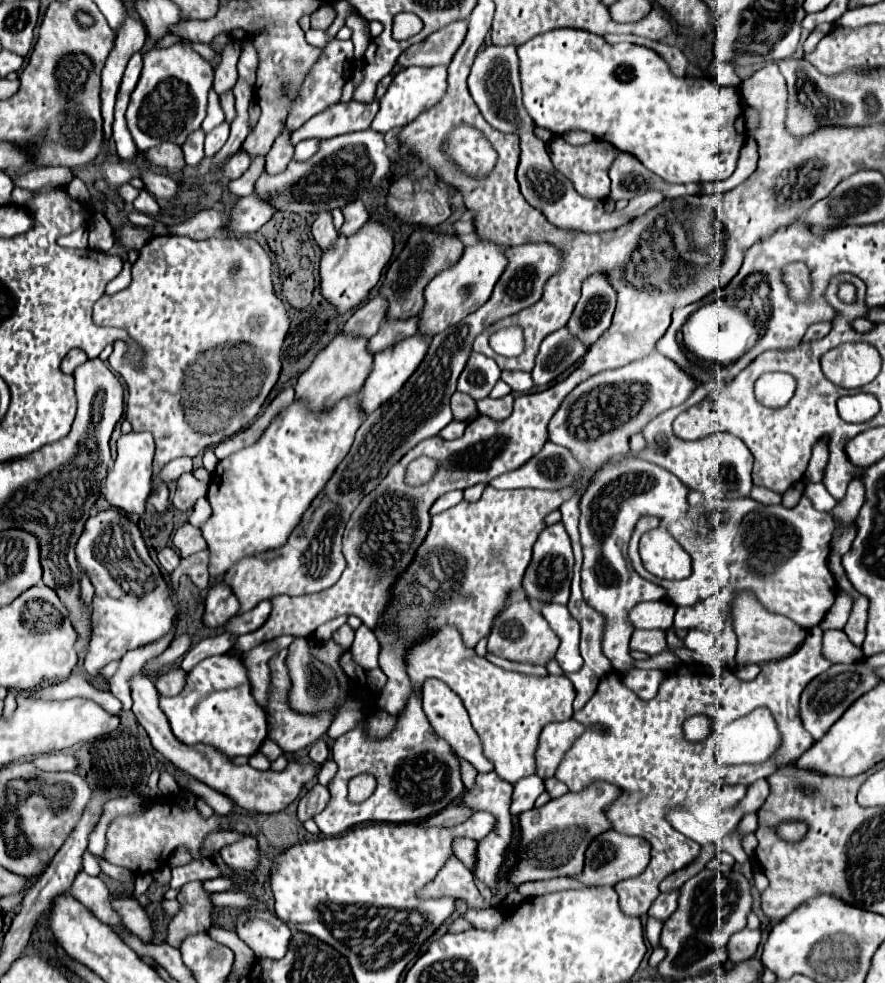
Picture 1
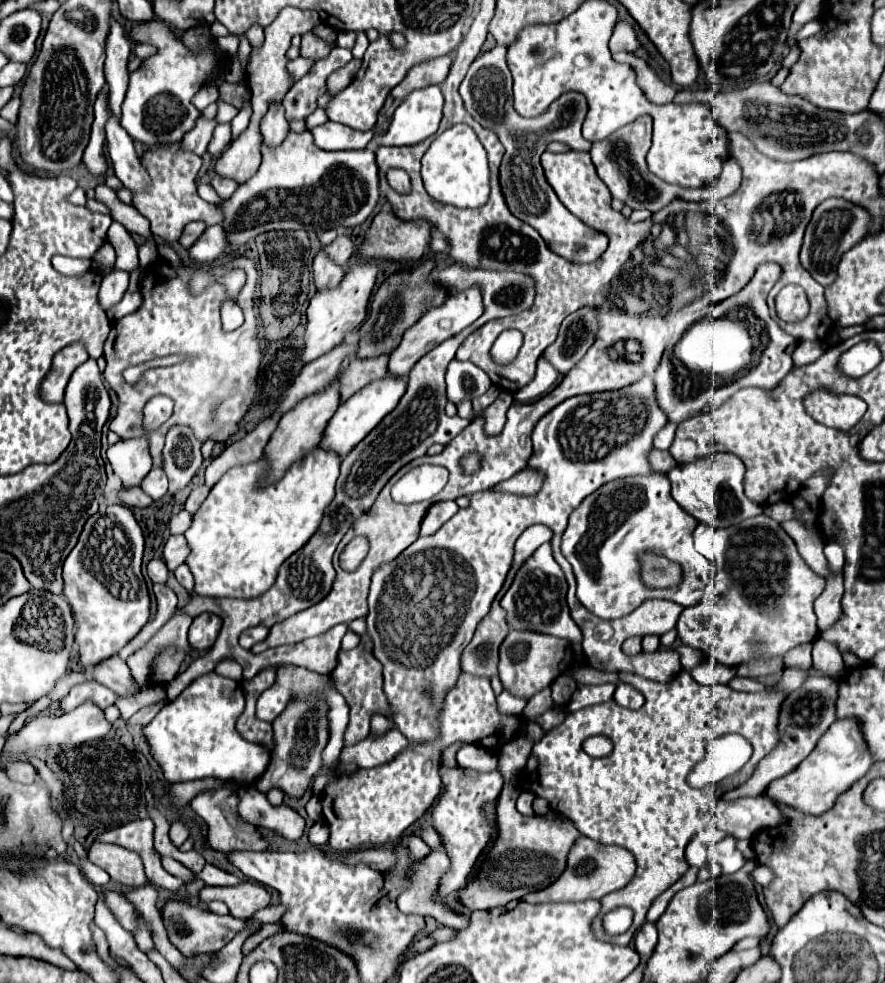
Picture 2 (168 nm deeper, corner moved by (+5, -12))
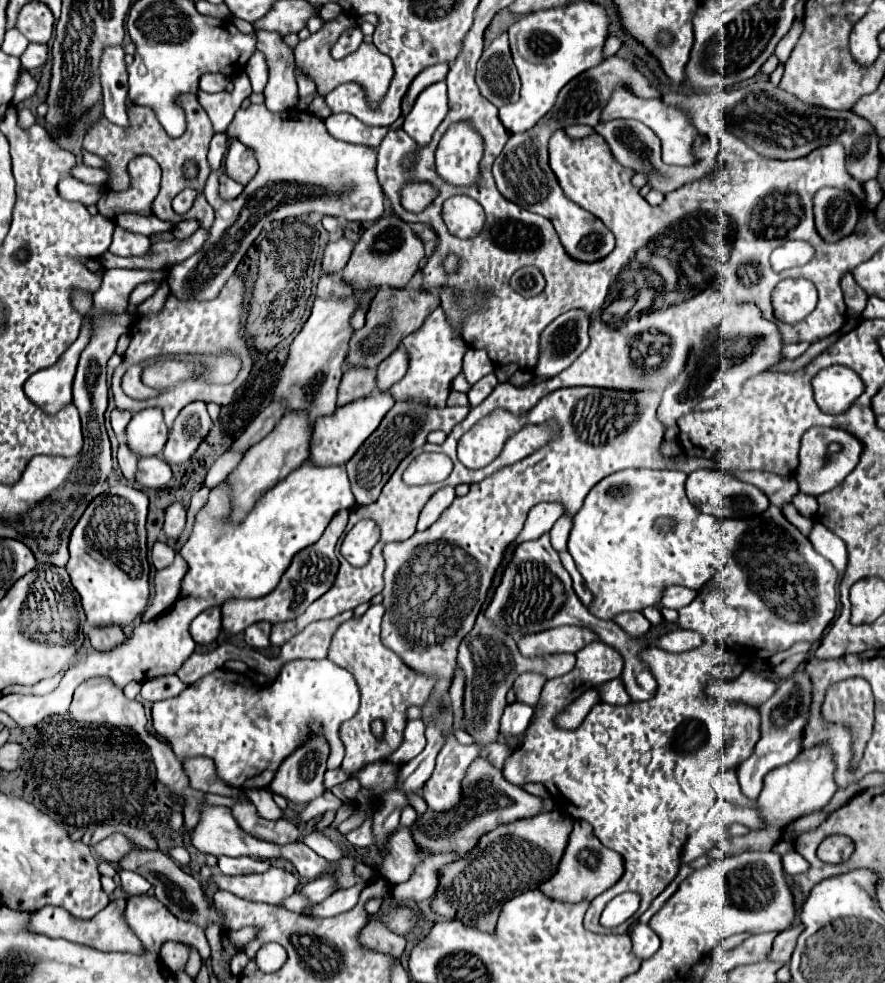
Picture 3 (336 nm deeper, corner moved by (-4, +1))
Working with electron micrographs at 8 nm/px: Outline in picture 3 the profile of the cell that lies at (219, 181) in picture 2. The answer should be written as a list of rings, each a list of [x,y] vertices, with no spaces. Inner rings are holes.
[[[227,175],[221,177],[221,181],[219,181],[219,197],[223,197],[225,201],[229,201],[229,199],[235,199],[241,191],[243,191],[243,187],[239,183],[235,183]]]

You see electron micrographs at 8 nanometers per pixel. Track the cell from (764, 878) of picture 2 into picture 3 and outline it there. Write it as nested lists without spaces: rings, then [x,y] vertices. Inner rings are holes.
[[[793,851],[793,853],[783,855],[783,869],[785,869],[785,873],[789,873],[793,877],[793,875],[799,875],[799,873],[805,873],[809,869],[809,863]]]

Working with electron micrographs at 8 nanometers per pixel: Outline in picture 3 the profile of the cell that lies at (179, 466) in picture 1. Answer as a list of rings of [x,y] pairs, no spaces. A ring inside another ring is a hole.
[[[141,457],[137,463],[137,485],[147,489],[163,487],[171,479],[171,467],[161,457]]]

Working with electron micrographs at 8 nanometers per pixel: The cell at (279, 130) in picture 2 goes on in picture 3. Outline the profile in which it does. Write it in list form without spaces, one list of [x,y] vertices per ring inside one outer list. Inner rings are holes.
[[[255,31],[257,51],[265,55],[269,81],[265,87],[265,105],[273,113],[283,113],[295,107],[297,81],[293,49],[285,43],[283,35],[271,31]]]

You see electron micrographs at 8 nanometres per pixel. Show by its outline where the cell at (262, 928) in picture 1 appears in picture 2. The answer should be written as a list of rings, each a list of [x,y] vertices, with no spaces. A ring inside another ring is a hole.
[[[174,900],[174,902],[168,902],[164,906],[164,912],[162,912],[162,920],[164,920],[164,926],[168,930],[168,938],[170,942],[188,958],[192,956],[198,956],[198,954],[206,954],[206,952],[218,952],[220,948],[224,948],[236,934],[240,934],[242,930],[248,928],[246,920],[242,918],[234,918],[230,914],[226,916],[218,916],[218,914],[212,914],[208,910],[202,910],[202,908],[196,908],[196,906],[190,906],[186,904],[184,900]]]

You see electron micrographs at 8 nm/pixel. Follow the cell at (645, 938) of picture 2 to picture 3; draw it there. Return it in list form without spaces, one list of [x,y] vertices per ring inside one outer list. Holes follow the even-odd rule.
[[[637,923],[629,935],[631,935],[631,943],[633,943],[633,953],[641,961],[651,957],[661,945],[661,941],[653,933],[653,929],[649,925],[643,925],[643,923]]]

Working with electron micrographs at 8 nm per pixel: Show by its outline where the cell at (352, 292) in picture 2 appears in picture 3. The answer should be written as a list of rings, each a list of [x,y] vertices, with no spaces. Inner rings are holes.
[[[331,297],[327,301],[315,301],[309,319],[289,345],[289,357],[281,369],[281,377],[277,379],[273,401],[285,401],[285,405],[289,405],[289,411],[307,411],[309,425],[313,425],[317,417],[331,415],[337,409],[337,387],[345,369],[343,365],[349,351],[349,339],[353,333],[349,319],[357,307],[359,305],[355,297]]]

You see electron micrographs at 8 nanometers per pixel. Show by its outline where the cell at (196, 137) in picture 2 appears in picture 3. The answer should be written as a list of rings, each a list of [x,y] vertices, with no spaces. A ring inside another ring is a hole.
[[[245,73],[237,75],[233,91],[221,91],[221,93],[205,93],[199,89],[197,99],[201,107],[207,111],[209,119],[213,121],[215,131],[225,131],[229,123],[233,121],[235,111],[241,107],[243,99],[251,95],[251,83]]]

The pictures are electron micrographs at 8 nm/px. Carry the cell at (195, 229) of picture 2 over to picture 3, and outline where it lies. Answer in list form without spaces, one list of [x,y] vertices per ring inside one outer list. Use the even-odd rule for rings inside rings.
[[[193,219],[191,221],[181,221],[173,227],[173,235],[175,235],[175,239],[187,239],[197,229],[199,229],[197,221],[193,221]]]

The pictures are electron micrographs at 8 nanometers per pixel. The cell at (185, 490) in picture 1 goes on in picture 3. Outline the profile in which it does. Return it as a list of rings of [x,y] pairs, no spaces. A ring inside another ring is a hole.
[[[193,401],[181,409],[169,431],[169,441],[163,455],[169,463],[187,461],[211,429],[211,417],[203,401]]]

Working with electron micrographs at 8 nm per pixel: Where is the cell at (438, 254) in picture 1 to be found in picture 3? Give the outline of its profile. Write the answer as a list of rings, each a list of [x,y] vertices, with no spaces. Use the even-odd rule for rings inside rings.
[[[385,289],[379,291],[367,311],[367,319],[363,329],[353,331],[349,341],[349,357],[345,367],[367,367],[375,369],[383,359],[387,359],[403,341],[403,337],[417,331],[427,315],[441,305],[437,293],[427,293],[421,289]]]

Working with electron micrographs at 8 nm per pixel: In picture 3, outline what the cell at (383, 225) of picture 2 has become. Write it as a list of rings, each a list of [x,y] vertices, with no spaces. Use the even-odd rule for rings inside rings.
[[[383,217],[377,219],[357,241],[349,263],[341,271],[341,279],[349,281],[353,289],[359,291],[369,291],[375,287],[393,287],[393,289],[403,289],[415,271],[419,269],[421,259],[425,257],[423,243],[413,235],[409,225],[401,221],[399,217]]]

